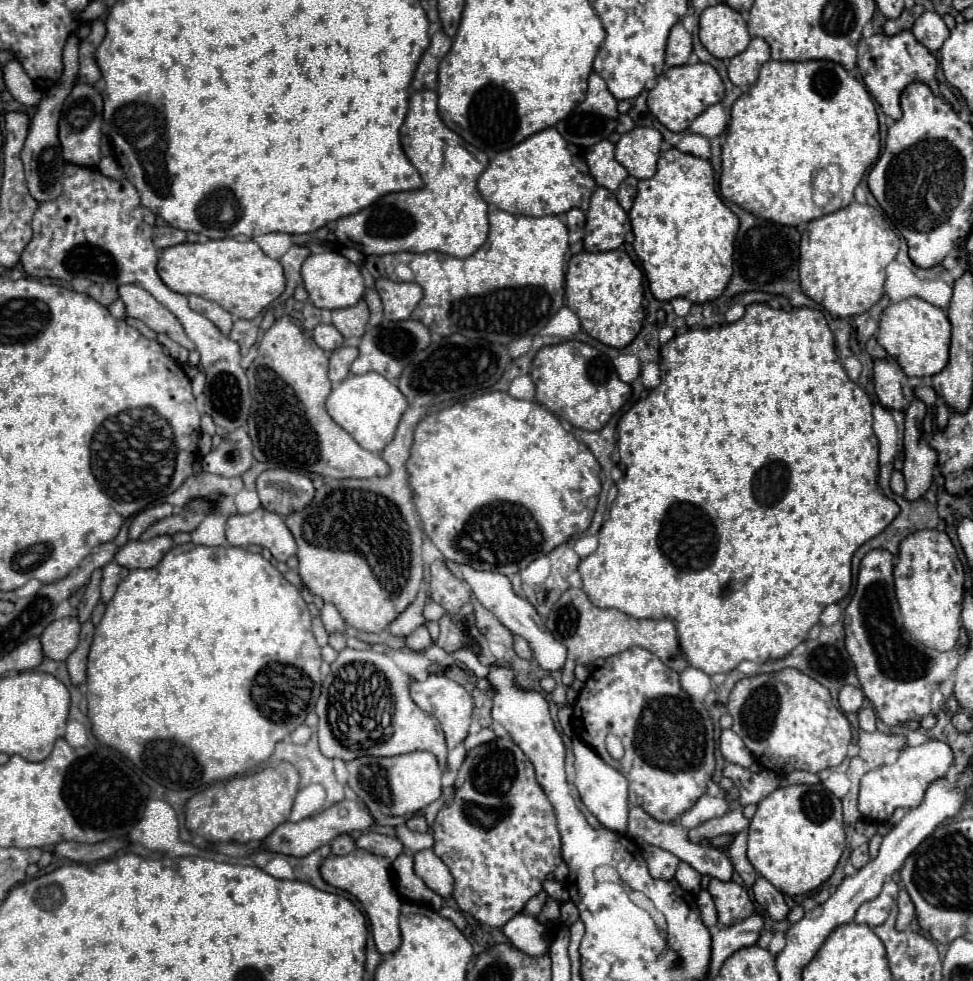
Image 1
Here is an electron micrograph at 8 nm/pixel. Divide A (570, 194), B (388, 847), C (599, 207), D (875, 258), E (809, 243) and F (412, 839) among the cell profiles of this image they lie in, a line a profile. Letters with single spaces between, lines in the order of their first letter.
A
B
C
D E
F

